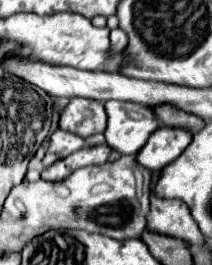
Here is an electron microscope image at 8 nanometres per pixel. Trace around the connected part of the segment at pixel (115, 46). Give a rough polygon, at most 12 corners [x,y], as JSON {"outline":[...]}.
{"outline":[[121,28],[111,30],[111,54],[117,54],[127,44]]}

